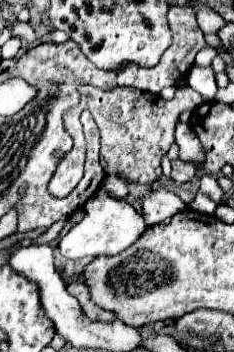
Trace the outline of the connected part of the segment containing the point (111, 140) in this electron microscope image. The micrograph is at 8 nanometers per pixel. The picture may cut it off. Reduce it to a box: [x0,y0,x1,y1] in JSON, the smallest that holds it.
[81,86,203,184]

